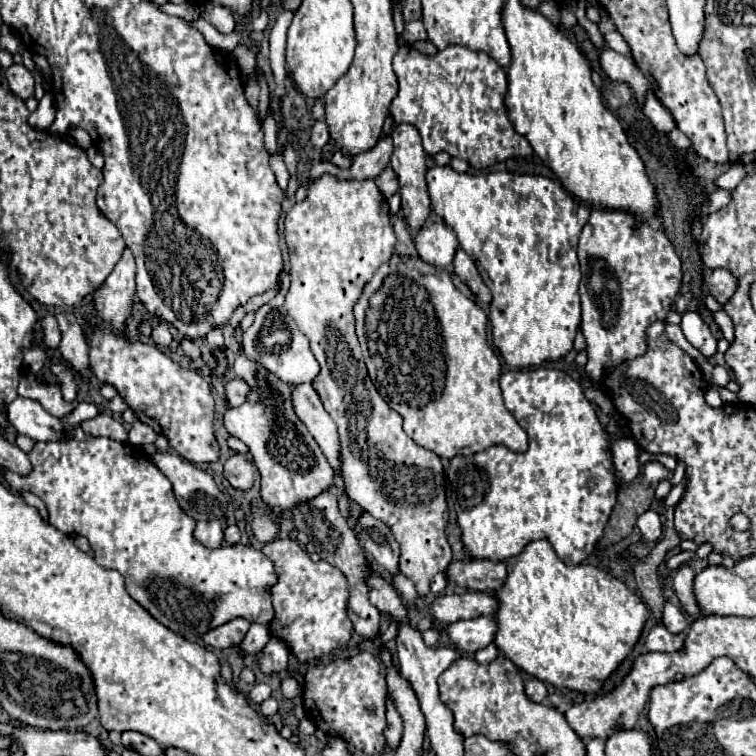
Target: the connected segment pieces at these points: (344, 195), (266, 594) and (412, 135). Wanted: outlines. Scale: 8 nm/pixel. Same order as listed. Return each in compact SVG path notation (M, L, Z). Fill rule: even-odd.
M321 175L319 179L307 183L305 201L295 203L293 209L287 213L285 239L291 253L291 287L285 297L285 311L309 337L311 351L321 365L321 373L315 377L313 387L319 393L325 411L337 423L341 443L341 477L345 481L345 493L363 511L389 525L401 549L399 569L415 583L419 597L425 597L429 593L431 579L437 573L445 573L451 563L451 547L445 537L449 511L443 487L443 463L435 453L415 445L415 441L407 437L401 427L403 417L383 401L383 397L377 393L375 385L367 377L367 367L355 335L353 317L353 305L359 301L365 283L393 255L395 233L389 221L389 205L371 179L339 181L333 175Z
M87 437L85 441L59 441L59 443L35 443L35 447L31 449L29 453L29 461L33 465L33 471L31 475L27 477L21 477L21 475L13 475L9 469L5 469L5 481L9 483L9 487L13 491L33 491L37 497L43 499L43 503L47 505L47 511L49 511L49 523L59 529L61 533L67 533L67 535L83 535L89 539L91 543L91 549L95 553L95 561L105 567L105 569L117 569L123 577L125 577L125 585L127 585L127 591L129 595L139 603L143 605L159 623L167 625L169 629L173 629L175 633L179 633L181 637L185 639L197 639L199 635L203 635L205 631L213 629L213 627L219 627L227 621L231 621L233 617L245 617L249 619L251 623L263 623L267 625L271 619L273 619L273 605L271 605L271 587L275 585L277 581L277 575L275 575L275 569L273 569L273 563L255 547L249 547L249 545L223 545L223 549L207 549L203 547L201 543L197 543L193 539L193 529L195 529L195 519L188 517L181 507L177 505L177 499L175 499L175 493L173 493L173 487L171 487L171 481L153 465L153 461L147 457L147 455L139 455L143 453L141 449L133 447L133 445L123 445L123 443L117 443L113 439L107 439L107 437Z
M397 125L393 131L393 143L395 151L391 157L391 167L399 177L399 195L401 195L401 213L411 229L421 229L431 213L431 201L427 195L427 183L425 183L425 173L427 173L427 161L425 161L425 151L421 145L419 131L413 125Z

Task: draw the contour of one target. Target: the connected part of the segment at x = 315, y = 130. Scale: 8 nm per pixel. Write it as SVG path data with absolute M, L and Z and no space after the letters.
M315 121L315 125L311 127L311 143L313 147L323 147L329 141L329 131L325 121Z

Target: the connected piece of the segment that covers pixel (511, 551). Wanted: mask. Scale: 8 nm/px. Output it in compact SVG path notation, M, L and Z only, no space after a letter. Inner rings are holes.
M547 367L511 369L501 375L501 389L505 407L527 431L529 449L525 453L513 453L503 445L495 445L483 453L451 459L447 479L457 495L455 513L461 529L463 551L473 559L489 559L497 563L519 555L531 541L547 539L563 563L579 565L595 549L611 509L617 503L615 473L609 453L605 451L605 429L599 423L595 409L585 397L581 385L563 371ZM499 463L507 463L509 473L497 473Z

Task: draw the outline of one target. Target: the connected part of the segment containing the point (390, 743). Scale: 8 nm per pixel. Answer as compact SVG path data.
M389 699L387 701L387 727L385 727L385 743L387 747L397 747L399 741L401 741L401 735L403 735L403 721L395 709L395 703Z

